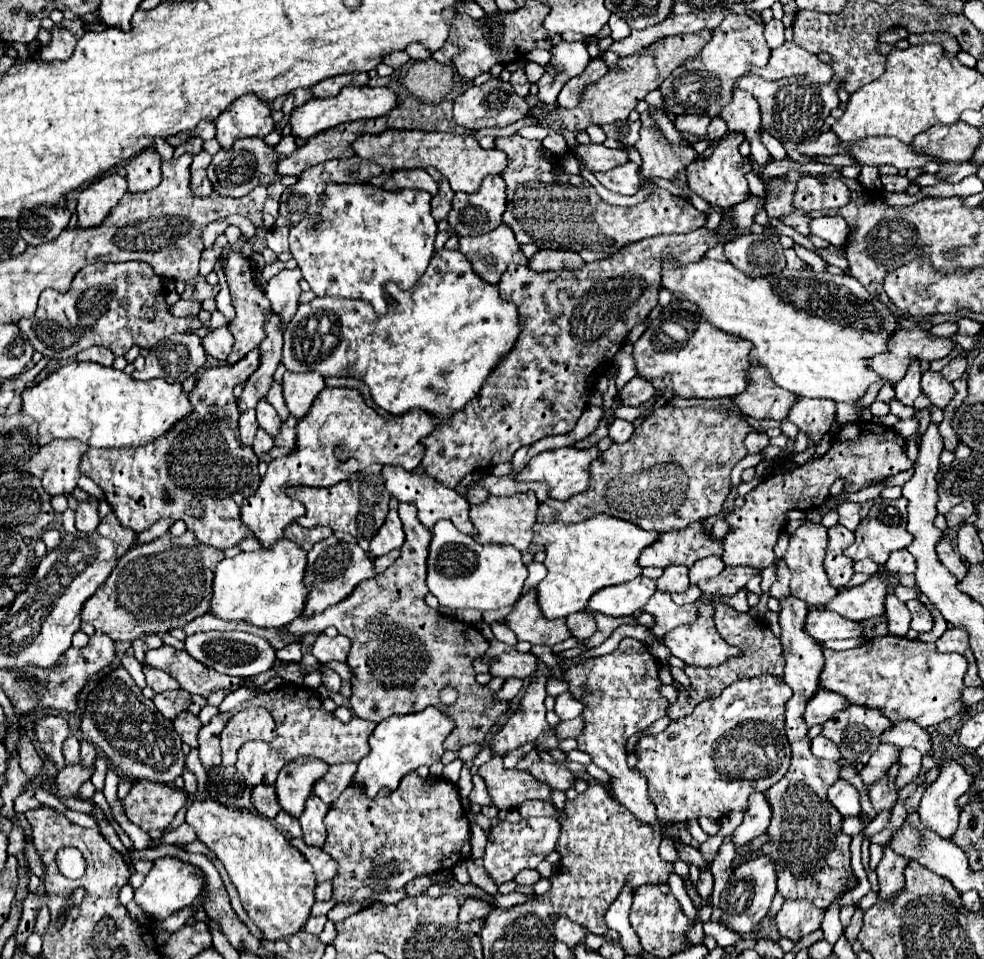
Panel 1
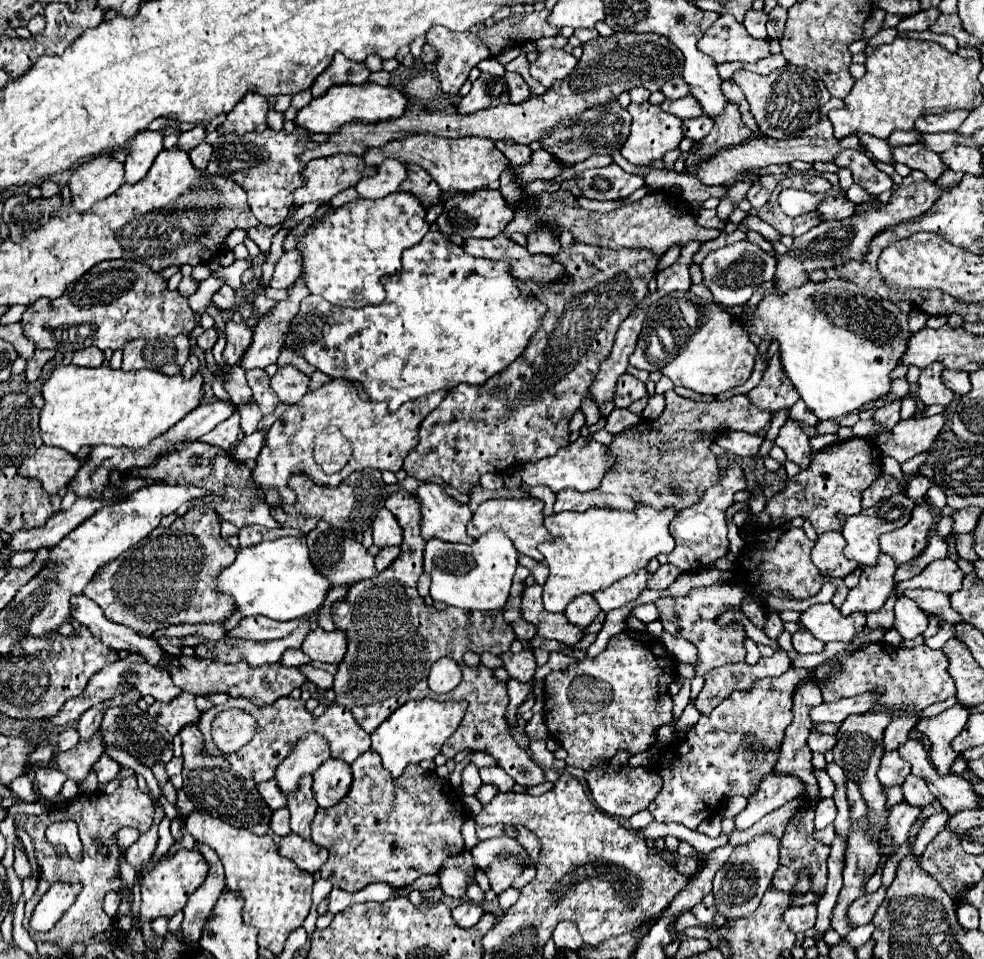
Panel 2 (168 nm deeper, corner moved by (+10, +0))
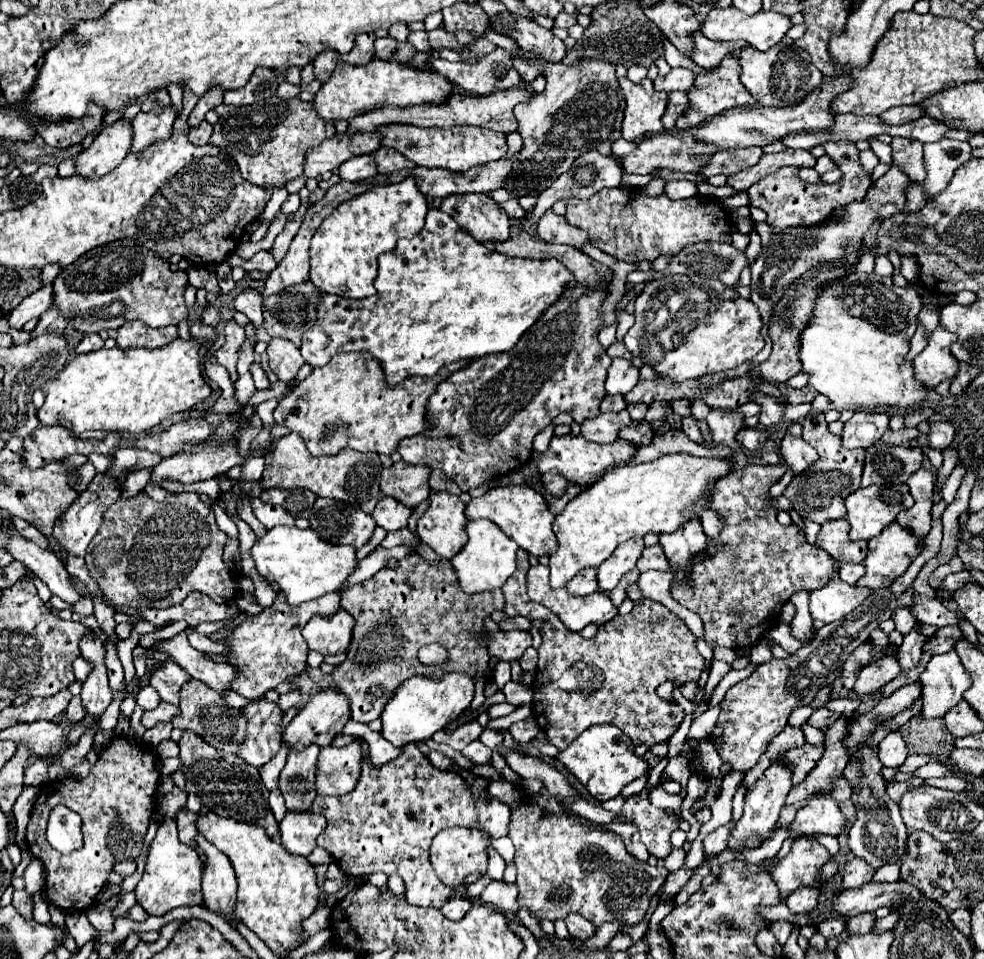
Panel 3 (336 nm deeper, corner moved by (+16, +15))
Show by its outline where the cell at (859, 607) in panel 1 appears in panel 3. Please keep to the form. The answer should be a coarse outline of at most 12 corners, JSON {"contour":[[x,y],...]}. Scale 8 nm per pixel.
{"contour":[[892,523],[868,541],[858,587],[880,589],[900,577],[918,541]]}

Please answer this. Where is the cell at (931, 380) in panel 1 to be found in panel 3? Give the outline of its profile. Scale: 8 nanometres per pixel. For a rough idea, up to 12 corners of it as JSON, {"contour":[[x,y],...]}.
{"contour":[[936,329],[912,361],[928,389],[956,375],[954,333]]}

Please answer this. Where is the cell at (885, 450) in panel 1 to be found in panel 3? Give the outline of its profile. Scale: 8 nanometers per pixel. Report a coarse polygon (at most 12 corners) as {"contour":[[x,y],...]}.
{"contour":[[824,417],[802,421],[820,459],[792,477],[784,497],[802,517],[846,517],[864,449],[842,447]]}

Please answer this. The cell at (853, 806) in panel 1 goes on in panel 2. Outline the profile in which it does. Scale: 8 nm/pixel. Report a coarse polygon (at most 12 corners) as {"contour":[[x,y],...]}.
{"contour":[[822,798],[816,806],[814,826],[826,828],[836,818],[832,798]]}

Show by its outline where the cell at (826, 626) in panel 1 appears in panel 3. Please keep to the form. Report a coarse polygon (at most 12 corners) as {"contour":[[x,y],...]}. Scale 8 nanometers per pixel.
{"contour":[[836,577],[810,593],[812,619],[838,621],[870,589]]}

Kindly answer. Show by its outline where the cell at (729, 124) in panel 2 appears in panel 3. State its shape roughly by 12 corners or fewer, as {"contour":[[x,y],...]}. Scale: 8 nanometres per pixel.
{"contour":[[728,55],[688,91],[692,113],[678,131],[696,129],[732,107],[754,107],[742,67]]}

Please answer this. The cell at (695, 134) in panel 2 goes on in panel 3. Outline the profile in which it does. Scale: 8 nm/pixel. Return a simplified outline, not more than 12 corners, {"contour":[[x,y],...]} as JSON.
{"contour":[[672,93],[664,129],[672,131],[676,121],[690,109],[684,93]]}

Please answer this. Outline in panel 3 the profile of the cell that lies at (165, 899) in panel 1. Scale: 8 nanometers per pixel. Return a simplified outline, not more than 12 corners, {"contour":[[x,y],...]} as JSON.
{"contour":[[165,816],[134,889],[150,915],[202,903],[202,861]]}

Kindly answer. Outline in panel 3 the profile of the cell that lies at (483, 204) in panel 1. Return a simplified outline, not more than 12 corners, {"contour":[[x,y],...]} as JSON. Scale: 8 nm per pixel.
{"contour":[[488,193],[444,197],[440,209],[480,243],[510,237]]}

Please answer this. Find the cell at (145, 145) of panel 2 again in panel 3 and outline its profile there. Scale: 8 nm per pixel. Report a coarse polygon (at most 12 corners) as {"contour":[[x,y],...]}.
{"contour":[[176,109],[132,119],[132,153],[172,133]]}

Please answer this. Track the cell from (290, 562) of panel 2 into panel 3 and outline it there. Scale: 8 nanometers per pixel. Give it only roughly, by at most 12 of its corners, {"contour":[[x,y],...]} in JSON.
{"contour":[[296,525],[250,549],[290,605],[336,591],[356,551]]}

